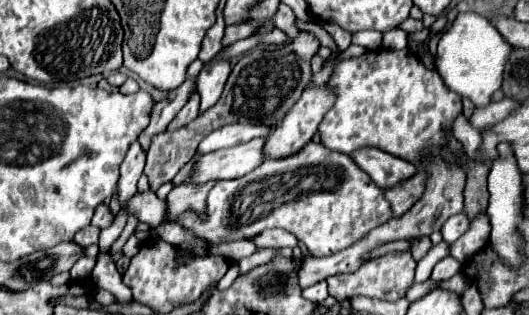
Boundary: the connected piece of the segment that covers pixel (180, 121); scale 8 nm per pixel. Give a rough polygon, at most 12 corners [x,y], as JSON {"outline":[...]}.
{"outline":[[194,91],[180,113],[170,121],[168,133],[178,131],[198,117],[198,93]]}

